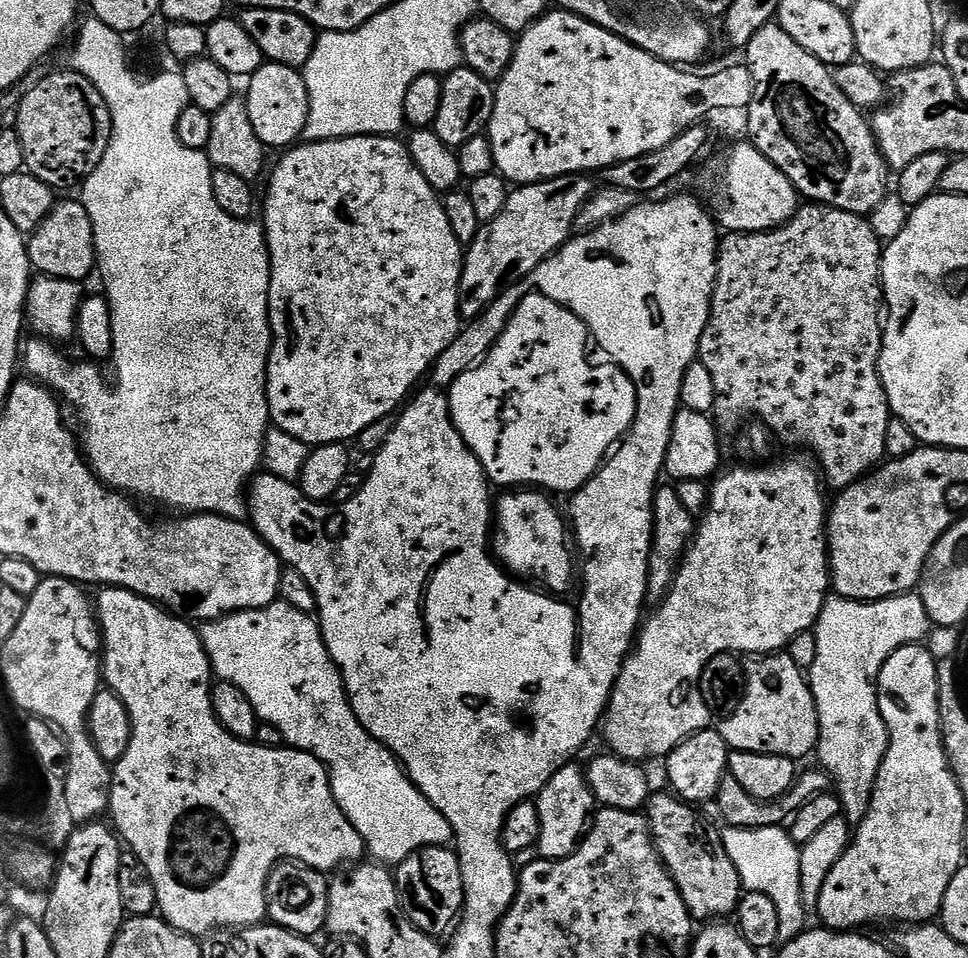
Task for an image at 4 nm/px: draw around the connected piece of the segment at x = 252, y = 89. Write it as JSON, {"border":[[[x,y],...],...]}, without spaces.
{"border":[[[265,62],[251,76],[247,84],[248,93],[246,93],[246,99],[248,109],[250,110],[250,123],[254,126],[254,134],[258,134],[258,138],[264,143],[265,149],[272,150],[272,148],[280,148],[279,150],[284,150],[289,146],[295,145],[304,135],[306,118],[310,110],[310,98],[306,90],[303,71],[291,68],[285,64]]]}

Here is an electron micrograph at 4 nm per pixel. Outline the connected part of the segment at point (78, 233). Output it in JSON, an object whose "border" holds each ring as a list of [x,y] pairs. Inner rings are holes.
{"border":[[[57,199],[50,214],[27,237],[28,257],[37,273],[57,276],[63,280],[84,282],[88,275],[93,275],[96,268],[96,243],[90,214],[79,199]]]}

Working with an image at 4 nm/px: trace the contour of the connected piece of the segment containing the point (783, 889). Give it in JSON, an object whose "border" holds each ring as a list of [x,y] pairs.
{"border":[[[724,824],[720,828],[720,837],[726,846],[726,854],[730,858],[730,862],[734,862],[734,866],[738,870],[741,885],[749,892],[766,894],[766,898],[770,898],[770,902],[774,902],[775,908],[778,909],[778,941],[787,942],[806,931],[809,927],[808,916],[810,916],[810,912],[802,902],[801,845],[794,842],[791,831],[784,826],[766,826],[758,830],[742,830],[738,826]]]}

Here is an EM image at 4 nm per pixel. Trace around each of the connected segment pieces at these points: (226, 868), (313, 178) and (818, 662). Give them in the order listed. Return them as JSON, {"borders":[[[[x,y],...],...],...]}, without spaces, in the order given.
{"borders":[[[[101,587],[97,596],[94,596],[94,611],[100,626],[100,635],[102,637],[102,680],[111,691],[118,694],[118,698],[122,698],[122,702],[126,706],[126,710],[130,714],[130,722],[132,723],[132,737],[130,738],[130,746],[126,750],[126,754],[122,754],[120,761],[112,768],[112,786],[110,789],[110,817],[111,823],[114,825],[115,831],[118,833],[119,839],[136,855],[142,862],[142,866],[146,866],[146,874],[150,874],[150,882],[154,882],[154,890],[156,891],[156,907],[159,915],[170,926],[174,926],[179,932],[185,932],[188,936],[203,938],[209,934],[215,933],[217,930],[235,930],[238,928],[249,928],[251,924],[261,923],[268,915],[268,907],[266,906],[266,898],[264,891],[266,890],[266,882],[270,870],[276,864],[281,862],[295,862],[297,864],[305,864],[307,868],[316,868],[319,872],[325,874],[331,873],[333,870],[339,869],[341,866],[351,865],[353,862],[359,861],[365,855],[364,840],[358,834],[358,830],[354,830],[352,823],[346,818],[346,814],[342,814],[342,810],[338,806],[338,802],[332,793],[330,786],[330,778],[328,772],[324,768],[322,762],[318,762],[318,758],[314,758],[305,752],[299,752],[296,748],[267,748],[255,742],[247,740],[239,740],[234,734],[227,732],[225,728],[218,722],[218,718],[212,709],[212,685],[214,683],[214,673],[212,663],[208,661],[208,655],[204,649],[204,643],[200,640],[199,631],[187,619],[181,618],[179,615],[173,614],[165,610],[159,603],[147,600],[145,596],[140,596],[137,592],[131,592],[125,588]]],[[[347,136],[341,140],[313,140],[311,142],[300,142],[295,146],[289,147],[283,153],[284,156],[276,164],[276,169],[267,177],[268,189],[262,192],[262,212],[264,208],[264,237],[268,243],[268,253],[270,254],[270,294],[268,295],[268,324],[272,327],[272,349],[268,355],[268,414],[271,423],[280,428],[286,434],[294,434],[302,442],[309,446],[319,446],[322,444],[344,444],[348,440],[355,441],[366,430],[366,426],[371,426],[382,418],[393,415],[409,399],[410,393],[421,383],[420,379],[429,375],[430,369],[435,365],[436,359],[441,356],[456,337],[460,335],[462,321],[460,319],[460,307],[458,298],[460,297],[460,271],[464,265],[464,252],[458,238],[454,238],[454,230],[450,230],[450,222],[446,218],[441,197],[422,178],[422,170],[414,166],[412,156],[408,152],[408,145],[403,139],[396,136]]],[[[919,594],[891,596],[885,600],[843,600],[841,596],[833,595],[825,600],[824,608],[816,620],[814,631],[818,638],[818,654],[814,657],[814,666],[806,676],[808,685],[812,687],[820,723],[820,737],[814,756],[815,759],[820,759],[817,760],[819,767],[828,773],[834,785],[844,819],[853,826],[860,824],[870,810],[878,770],[888,749],[886,722],[878,710],[876,680],[886,658],[890,658],[890,654],[902,646],[921,643],[928,628],[930,629],[928,611]]]]}

